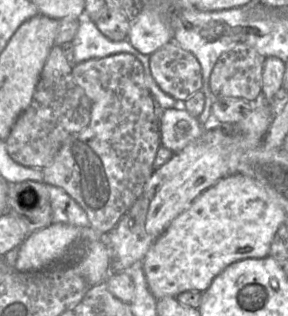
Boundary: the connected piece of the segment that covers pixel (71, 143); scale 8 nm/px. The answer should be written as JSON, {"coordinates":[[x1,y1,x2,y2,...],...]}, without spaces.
{"coordinates":[[119,53,99,59,90,59,81,63,75,64,72,67,74,82,80,86,87,97,91,101,90,122,83,130,69,136,62,144,59,151,56,153,52,161,42,168,43,182,63,189,86,213,89,225,100,235,108,235,108,233,117,225,120,218,132,207,137,199,143,193,147,181,155,171,154,160,159,147,160,131,158,106,145,85,144,70,140,61,131,54]]}

